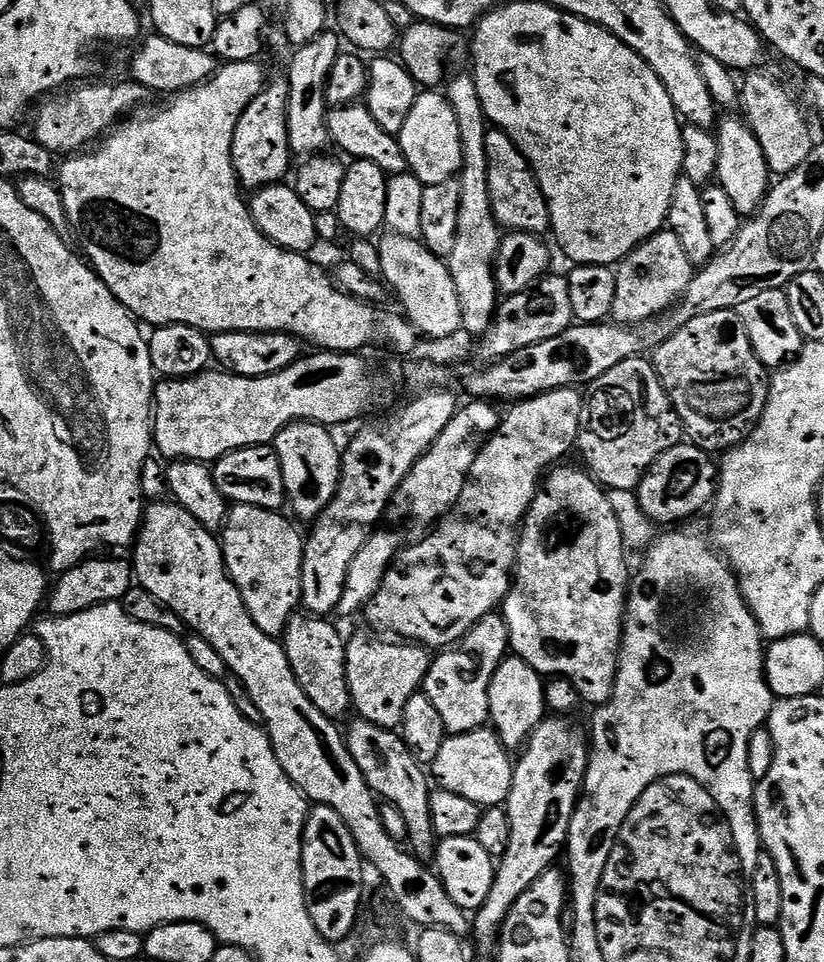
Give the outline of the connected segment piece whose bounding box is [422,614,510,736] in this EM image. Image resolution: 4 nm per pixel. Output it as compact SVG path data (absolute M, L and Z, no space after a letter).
M489 614L476 623L459 644L441 651L433 659L422 690L430 702L434 702L438 714L442 714L442 722L451 735L473 732L489 723L490 682L509 652L508 627L503 615Z

